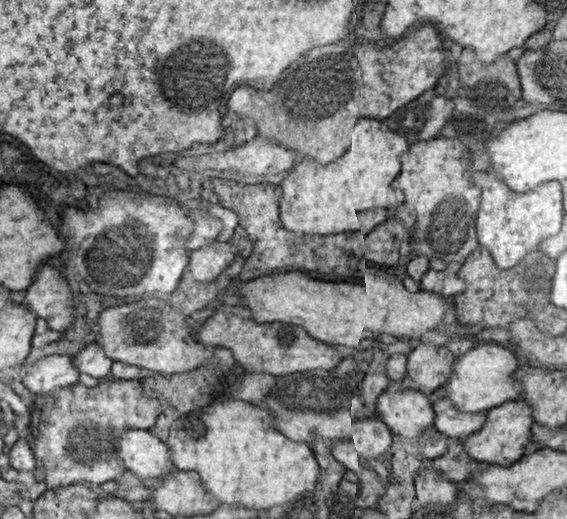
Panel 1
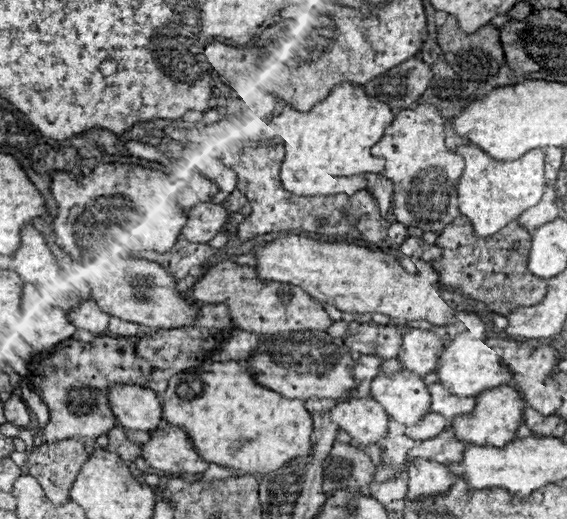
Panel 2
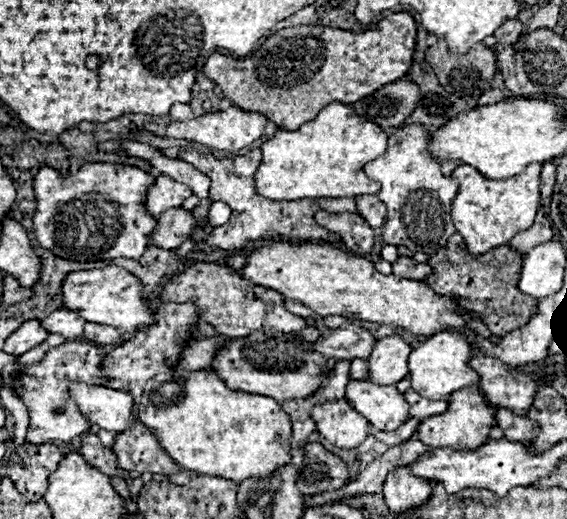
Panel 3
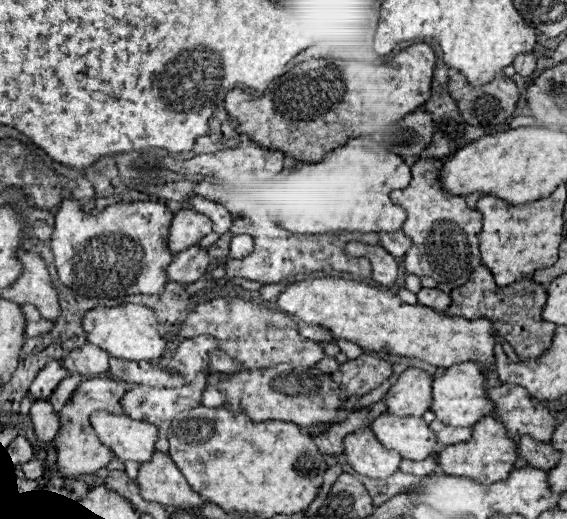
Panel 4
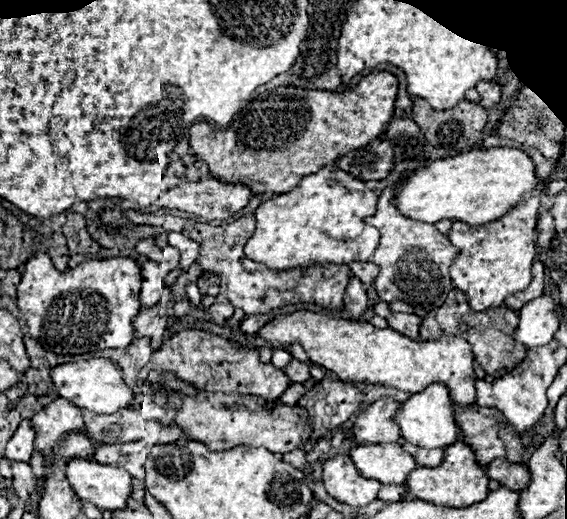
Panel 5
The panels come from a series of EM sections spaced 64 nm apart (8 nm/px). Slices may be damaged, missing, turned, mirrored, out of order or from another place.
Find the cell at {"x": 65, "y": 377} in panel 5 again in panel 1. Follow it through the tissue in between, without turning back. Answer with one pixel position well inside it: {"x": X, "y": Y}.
{"x": 150, "y": 334}

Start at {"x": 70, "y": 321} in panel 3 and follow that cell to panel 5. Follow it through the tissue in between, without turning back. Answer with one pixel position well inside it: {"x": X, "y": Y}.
{"x": 59, "y": 420}

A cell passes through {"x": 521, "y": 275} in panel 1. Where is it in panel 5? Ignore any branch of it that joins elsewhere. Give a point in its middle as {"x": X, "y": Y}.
{"x": 491, "y": 332}

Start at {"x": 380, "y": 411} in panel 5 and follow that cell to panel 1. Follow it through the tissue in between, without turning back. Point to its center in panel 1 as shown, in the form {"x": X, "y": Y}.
{"x": 429, "y": 368}

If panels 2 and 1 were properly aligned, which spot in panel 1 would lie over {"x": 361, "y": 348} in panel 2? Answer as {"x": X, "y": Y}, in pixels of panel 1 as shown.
{"x": 365, "y": 369}

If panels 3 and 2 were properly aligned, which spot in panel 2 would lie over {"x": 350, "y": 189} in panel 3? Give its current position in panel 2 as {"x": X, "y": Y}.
{"x": 356, "y": 172}

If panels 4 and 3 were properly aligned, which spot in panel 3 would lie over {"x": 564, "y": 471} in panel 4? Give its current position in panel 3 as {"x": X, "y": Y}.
{"x": 535, "y": 446}

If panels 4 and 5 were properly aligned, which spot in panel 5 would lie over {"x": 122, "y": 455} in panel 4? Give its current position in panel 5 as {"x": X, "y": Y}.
{"x": 100, "y": 506}

